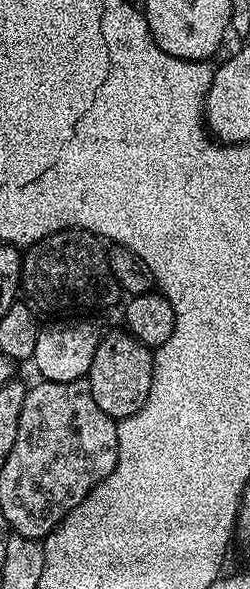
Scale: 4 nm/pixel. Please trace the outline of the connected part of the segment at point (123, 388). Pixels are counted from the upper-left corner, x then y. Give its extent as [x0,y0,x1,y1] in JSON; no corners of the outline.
[86,332,153,419]

